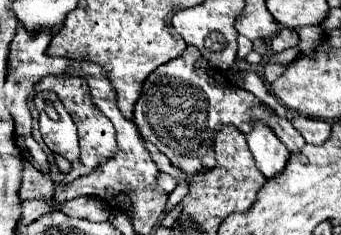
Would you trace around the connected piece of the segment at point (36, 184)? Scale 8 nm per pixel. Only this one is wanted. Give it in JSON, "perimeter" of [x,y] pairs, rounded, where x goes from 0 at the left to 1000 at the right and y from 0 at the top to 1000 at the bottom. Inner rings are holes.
{"perimeter":[[[67,664],[65,689],[65,783],[53,821],[56,843],[62,851],[129,847],[135,860],[152,855],[155,774],[106,723]]]}

